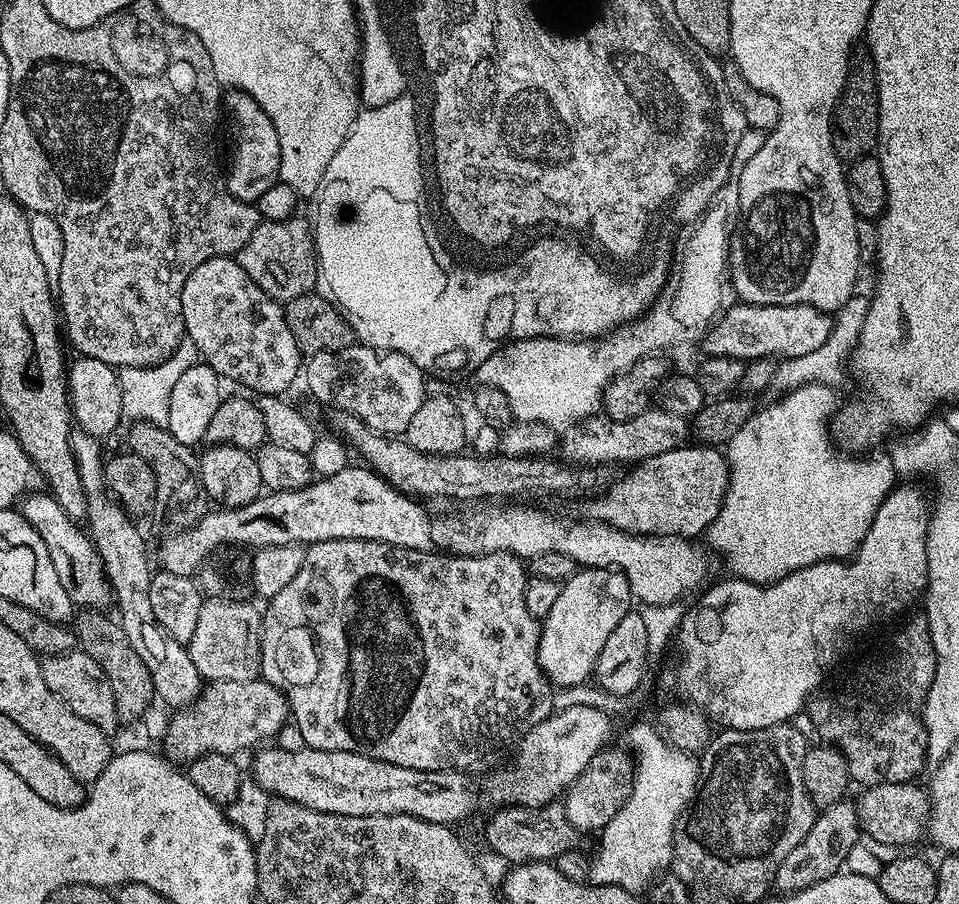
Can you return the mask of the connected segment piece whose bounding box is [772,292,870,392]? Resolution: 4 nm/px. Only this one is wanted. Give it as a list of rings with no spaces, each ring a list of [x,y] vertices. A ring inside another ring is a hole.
[[[857,292],[843,303],[843,306],[834,314],[834,324],[828,334],[828,338],[821,344],[818,350],[813,350],[804,356],[783,359],[775,370],[772,386],[781,389],[782,392],[791,391],[806,384],[822,384],[831,388],[838,388],[845,376],[848,376],[848,361],[856,346],[857,338],[861,334],[862,323],[865,322],[869,312],[870,298]]]

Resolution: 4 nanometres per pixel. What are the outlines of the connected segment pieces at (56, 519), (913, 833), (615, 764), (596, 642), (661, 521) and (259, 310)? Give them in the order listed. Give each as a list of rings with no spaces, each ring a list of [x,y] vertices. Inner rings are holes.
[[[51,494],[40,495],[29,495],[23,501],[25,504],[22,514],[30,522],[30,526],[38,530],[42,542],[46,542],[46,550],[50,550],[50,562],[54,562],[54,571],[58,573],[58,582],[62,582],[62,590],[66,590],[73,605],[107,609],[114,600],[112,585],[104,573],[104,563],[96,552],[89,533],[77,521],[70,519],[66,510],[58,506]]]
[[[919,783],[874,784],[863,789],[860,797],[854,800],[861,833],[868,840],[890,844],[903,849],[903,844],[916,844],[925,839],[928,830],[928,817],[932,814],[932,801],[929,793],[919,788]]]
[[[605,748],[595,755],[590,766],[574,780],[563,795],[564,813],[578,832],[603,831],[614,814],[628,800],[635,780],[635,761],[625,749],[624,751],[612,749]]]
[[[581,567],[561,583],[554,607],[542,621],[538,646],[540,668],[557,689],[576,688],[595,673],[598,654],[602,646],[606,646],[606,638],[610,638],[614,626],[626,618],[631,605],[628,603],[633,600],[626,578],[614,568]]]
[[[681,446],[666,454],[646,458],[635,465],[620,481],[609,483],[603,494],[589,499],[587,519],[614,526],[635,536],[682,536],[700,538],[718,517],[728,488],[728,457],[716,446]]]
[[[231,255],[215,256],[198,266],[182,286],[182,314],[187,339],[192,341],[203,363],[208,364],[225,381],[237,380],[244,389],[260,396],[280,396],[302,372],[302,353],[284,317],[285,305],[270,298],[242,270],[239,259]]]

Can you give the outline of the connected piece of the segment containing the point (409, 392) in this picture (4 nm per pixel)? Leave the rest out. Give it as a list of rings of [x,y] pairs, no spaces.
[[[359,342],[343,348],[307,357],[302,380],[308,383],[313,398],[320,404],[333,404],[333,409],[354,414],[366,422],[370,430],[383,432],[389,438],[404,434],[426,397],[425,372],[413,360],[406,358],[406,354],[382,352]]]

